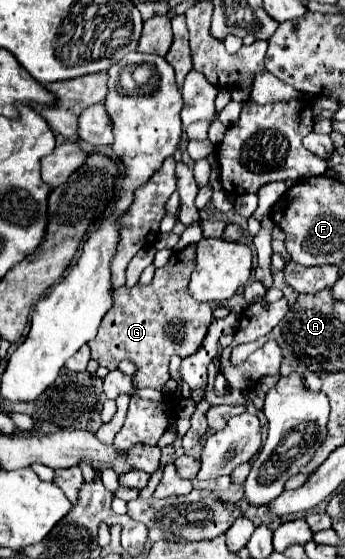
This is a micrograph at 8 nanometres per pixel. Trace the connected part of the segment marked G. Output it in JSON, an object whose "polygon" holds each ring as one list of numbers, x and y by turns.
{"polygon":[[186,247,182,251,176,251,170,257,170,263,156,269,156,275,152,279,150,285,134,285,134,287,120,287,113,290,112,309,104,315,98,335,88,343,92,349,92,359,96,359,102,367,106,369,116,369,120,361,128,359,132,363,136,363,138,373,134,375,134,385,138,389,144,387,152,387,152,389,162,389,168,381,168,361,172,355,180,355,180,357,188,357,192,353,196,353,196,349,200,347,208,325,212,321,212,311,214,305,212,303,198,303,188,295,188,277,194,269,194,255,196,255,196,247]]}

